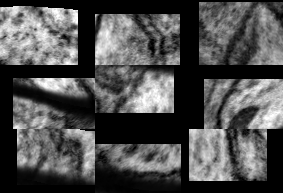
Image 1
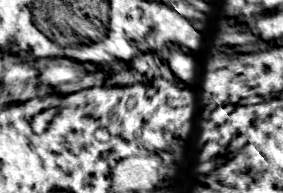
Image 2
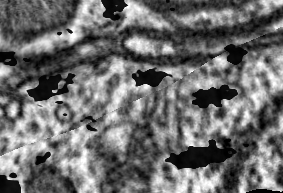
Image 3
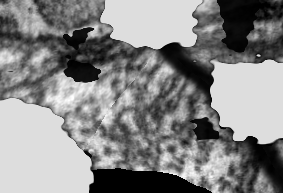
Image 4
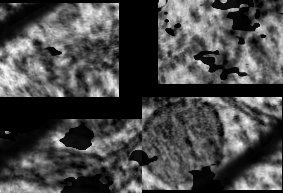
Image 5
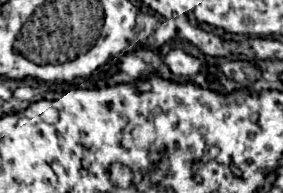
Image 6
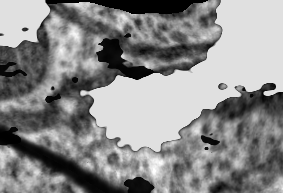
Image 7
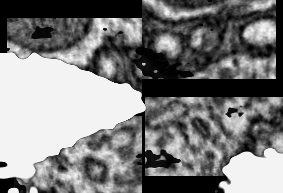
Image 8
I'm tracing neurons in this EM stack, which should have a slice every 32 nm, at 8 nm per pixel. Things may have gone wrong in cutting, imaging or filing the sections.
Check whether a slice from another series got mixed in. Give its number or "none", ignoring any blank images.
1

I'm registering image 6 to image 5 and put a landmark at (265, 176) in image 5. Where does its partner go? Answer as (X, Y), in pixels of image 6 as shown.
(189, 95)

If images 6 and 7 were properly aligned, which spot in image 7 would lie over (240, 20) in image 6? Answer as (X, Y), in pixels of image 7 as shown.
(171, 36)

